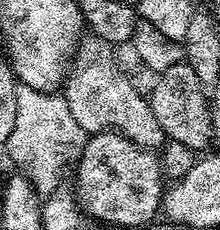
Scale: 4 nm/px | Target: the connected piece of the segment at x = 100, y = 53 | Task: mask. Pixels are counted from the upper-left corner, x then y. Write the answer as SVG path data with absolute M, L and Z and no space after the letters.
M88 37L81 42L78 48L78 63L80 59L81 67L69 74L66 84L62 89L65 101L70 105L70 113L74 113L74 121L85 133L95 133L98 131L116 131L120 135L125 135L127 139L133 139L139 147L149 149L163 148L166 136L162 125L158 125L158 120L154 117L154 109L150 109L145 92L140 92L126 76L120 72L118 64L112 60L113 48L109 44L100 42L95 37Z

